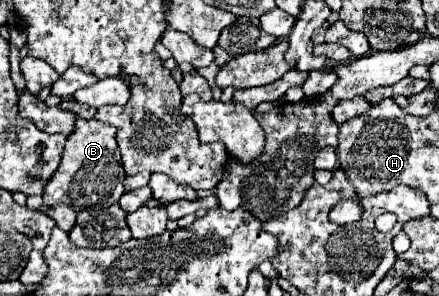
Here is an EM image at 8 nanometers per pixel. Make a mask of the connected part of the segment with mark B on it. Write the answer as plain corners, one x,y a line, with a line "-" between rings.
78,118
74,132
68,136
62,162
50,182
44,186
44,204
56,206
60,202
72,206
76,212
80,210
96,210
96,208
108,208
112,204
118,204
120,196
124,194
122,180
126,178
122,170
120,150
116,146
116,128
110,124
104,124
96,118
82,120

